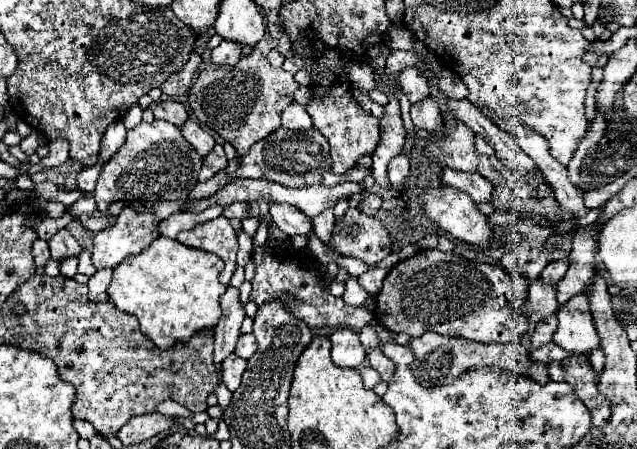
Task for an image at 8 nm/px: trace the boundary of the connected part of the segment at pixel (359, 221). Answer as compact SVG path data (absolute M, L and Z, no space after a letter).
M352 207L334 223L330 243L326 245L338 255L364 259L368 265L378 263L390 253L390 237L382 223Z

